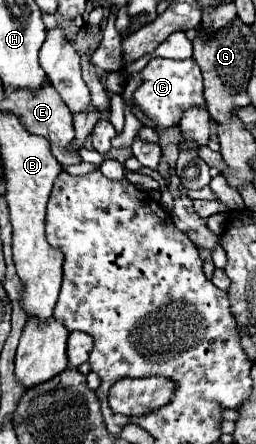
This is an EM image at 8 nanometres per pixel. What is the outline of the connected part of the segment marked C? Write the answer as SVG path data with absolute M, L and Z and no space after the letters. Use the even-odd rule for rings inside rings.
M152 57L148 65L140 71L140 77L142 83L134 91L132 99L144 111L144 115L154 123L154 127L168 129L172 125L178 125L184 111L188 111L190 107L206 109L206 101L202 95L202 75L194 59L174 61L174 59Z

